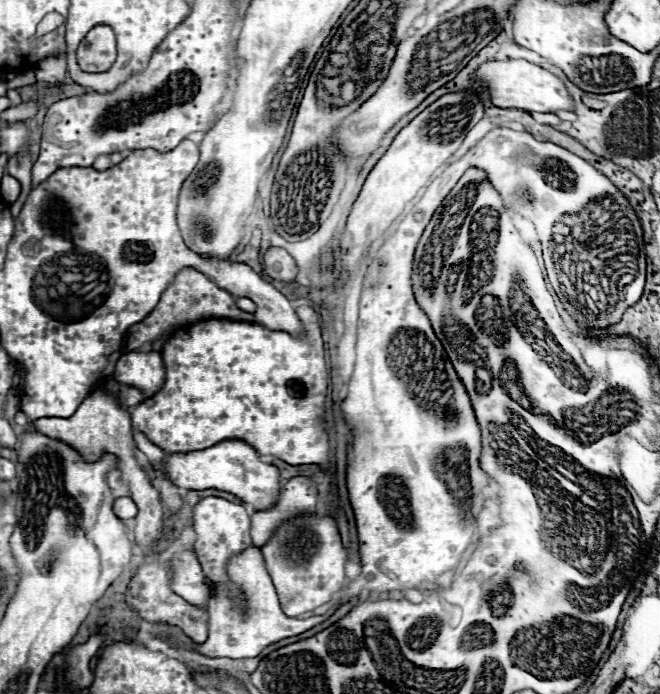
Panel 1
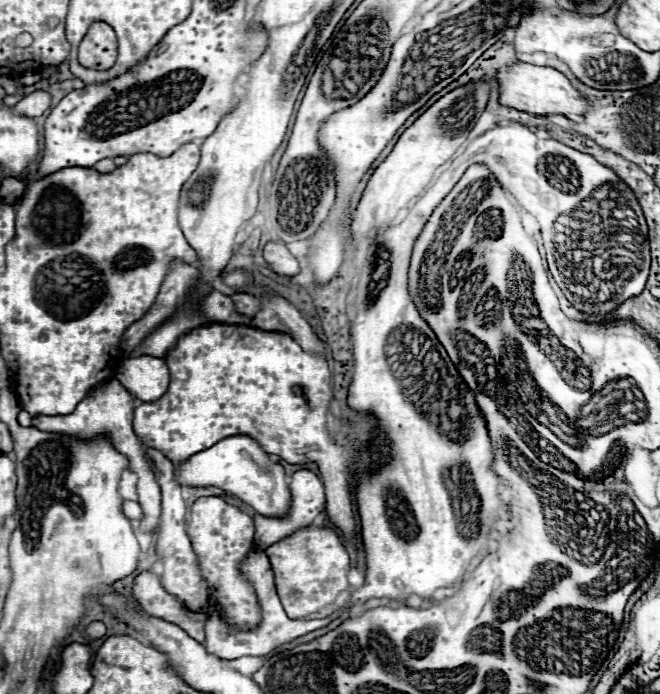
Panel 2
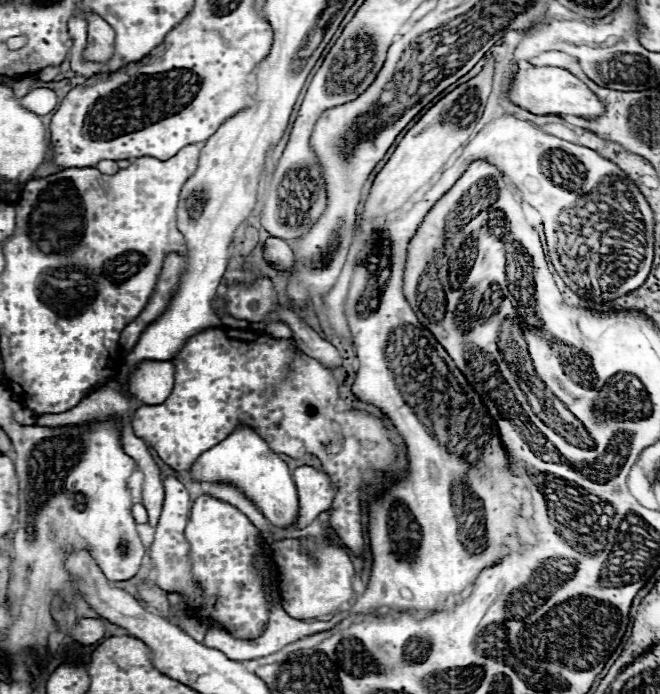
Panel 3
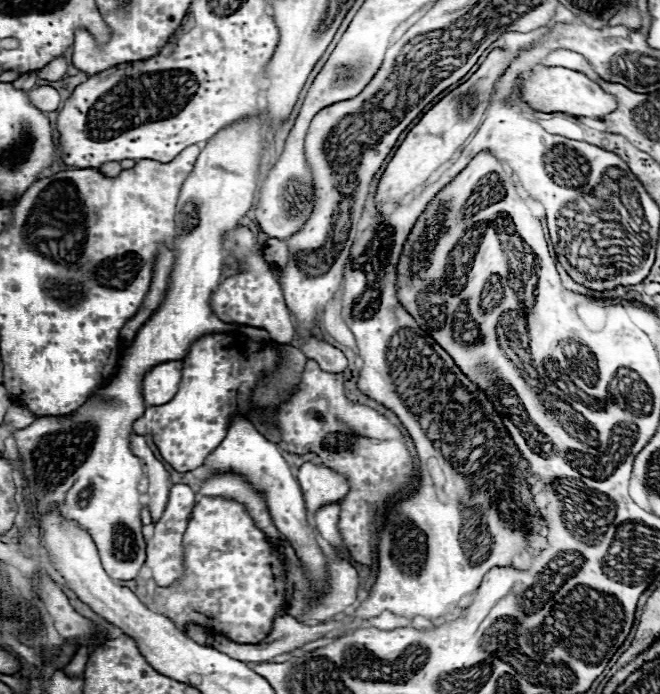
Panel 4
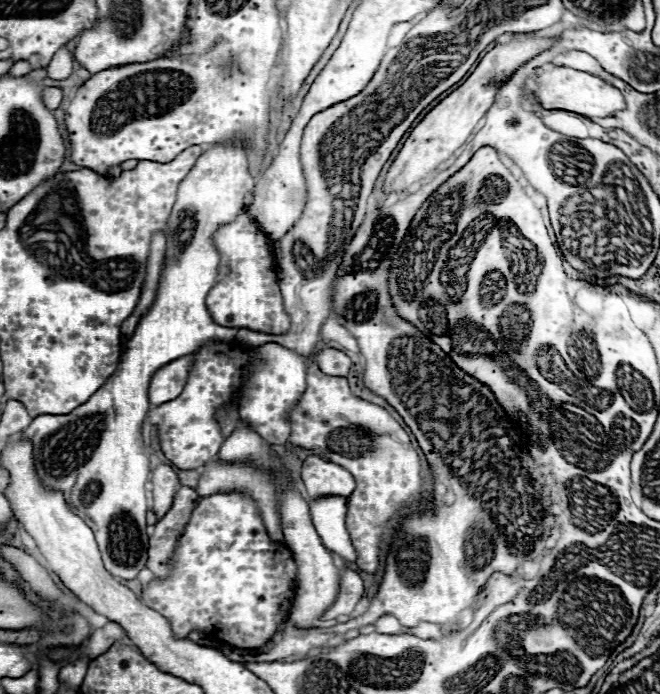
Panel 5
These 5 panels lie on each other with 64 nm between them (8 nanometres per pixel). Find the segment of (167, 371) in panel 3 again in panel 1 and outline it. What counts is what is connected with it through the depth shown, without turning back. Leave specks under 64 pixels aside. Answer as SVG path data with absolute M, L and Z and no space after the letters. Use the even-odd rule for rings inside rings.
M128 352L124 354L114 370L114 380L124 382L142 390L146 396L154 396L162 388L166 370L160 358L160 352Z

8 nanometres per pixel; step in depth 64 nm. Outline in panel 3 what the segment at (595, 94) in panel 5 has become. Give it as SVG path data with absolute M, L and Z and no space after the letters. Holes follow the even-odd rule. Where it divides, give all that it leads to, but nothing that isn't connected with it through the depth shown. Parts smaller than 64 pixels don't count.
M532 66L526 70L516 70L512 76L512 82L508 86L508 98L512 104L532 112L532 114L572 114L572 116L598 116L602 112L604 104L588 90L588 86L572 76L570 72L562 68L552 66Z

